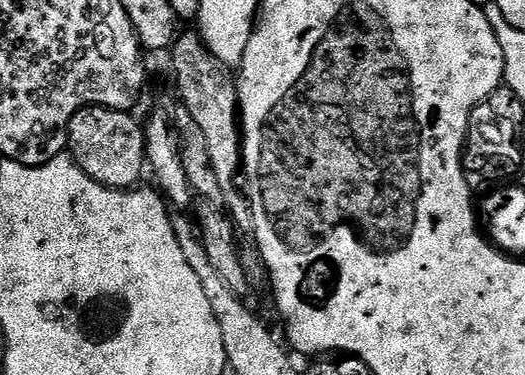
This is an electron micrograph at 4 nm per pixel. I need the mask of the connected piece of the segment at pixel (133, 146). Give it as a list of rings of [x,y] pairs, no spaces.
[[[85,107],[75,113],[69,122],[68,154],[96,183],[114,189],[133,189],[142,182],[141,174],[147,171],[146,160],[146,128],[132,119],[129,111],[116,111],[110,107]]]

